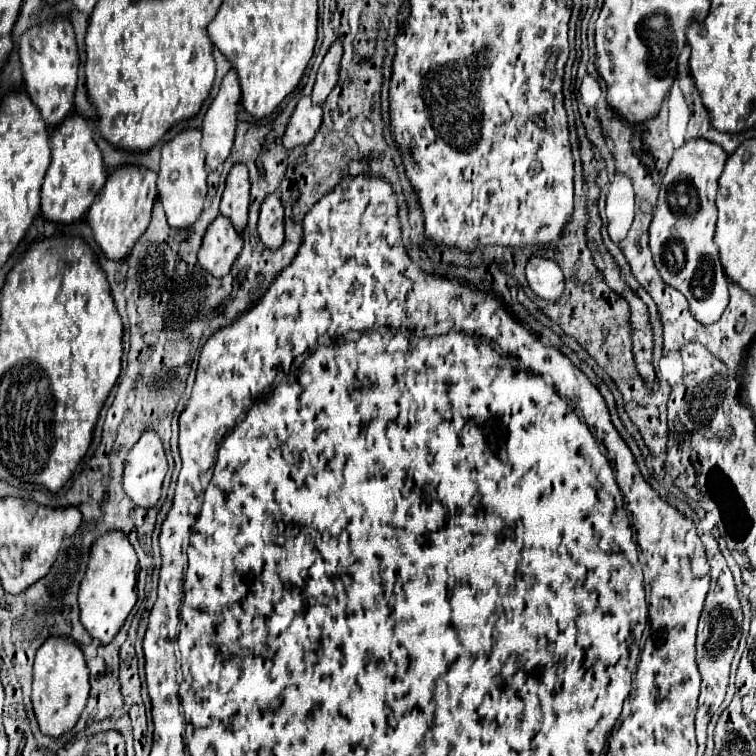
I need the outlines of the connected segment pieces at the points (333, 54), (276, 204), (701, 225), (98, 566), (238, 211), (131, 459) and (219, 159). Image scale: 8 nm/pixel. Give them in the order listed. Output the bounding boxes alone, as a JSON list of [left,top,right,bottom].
[[311,41,343,105],[257,193,285,249],[649,137,729,325],[79,531,137,643],[219,165,249,233],[123,431,167,509],[201,67,241,169]]

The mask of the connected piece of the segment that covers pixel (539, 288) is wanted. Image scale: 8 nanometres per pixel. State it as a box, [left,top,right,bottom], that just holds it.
[527,257,563,303]

